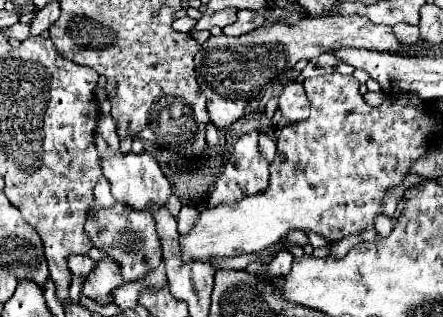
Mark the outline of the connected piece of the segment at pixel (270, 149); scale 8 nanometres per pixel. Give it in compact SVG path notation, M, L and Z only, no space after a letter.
M262 134L260 136L260 150L266 154L266 160L272 162L274 154L276 154L276 142L268 134Z

